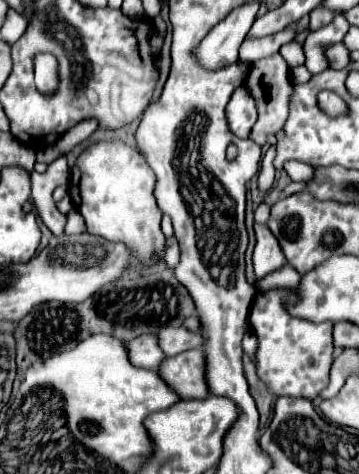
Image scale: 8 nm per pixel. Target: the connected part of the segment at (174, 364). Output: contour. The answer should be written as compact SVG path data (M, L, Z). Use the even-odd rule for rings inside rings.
M187 350L183 354L165 358L159 368L159 376L169 384L181 400L187 398L207 398L207 384L205 384L205 362L203 350Z

